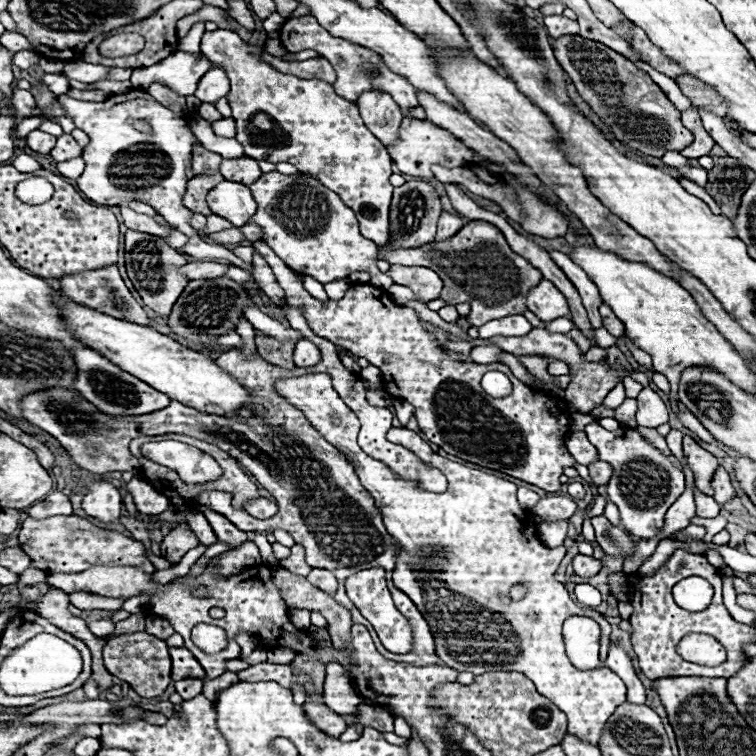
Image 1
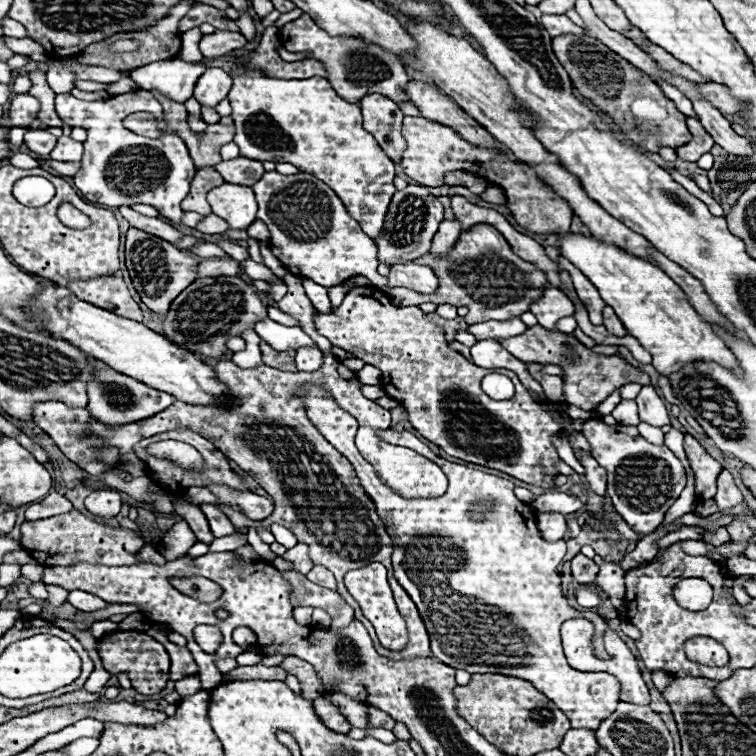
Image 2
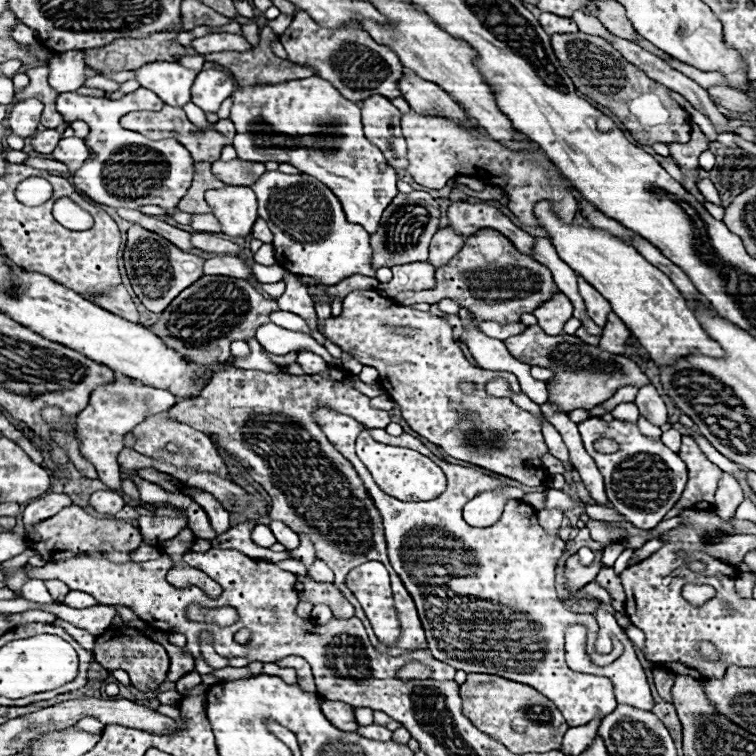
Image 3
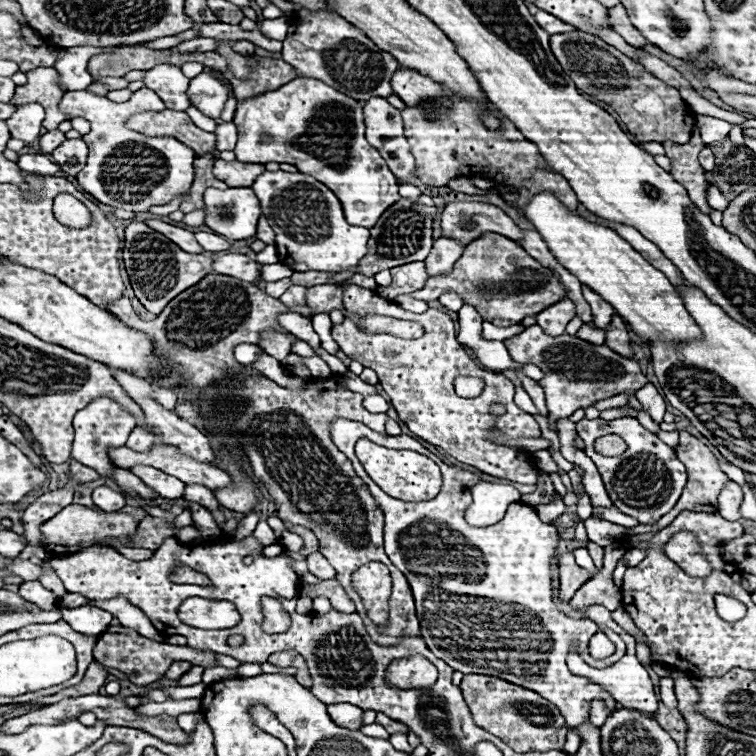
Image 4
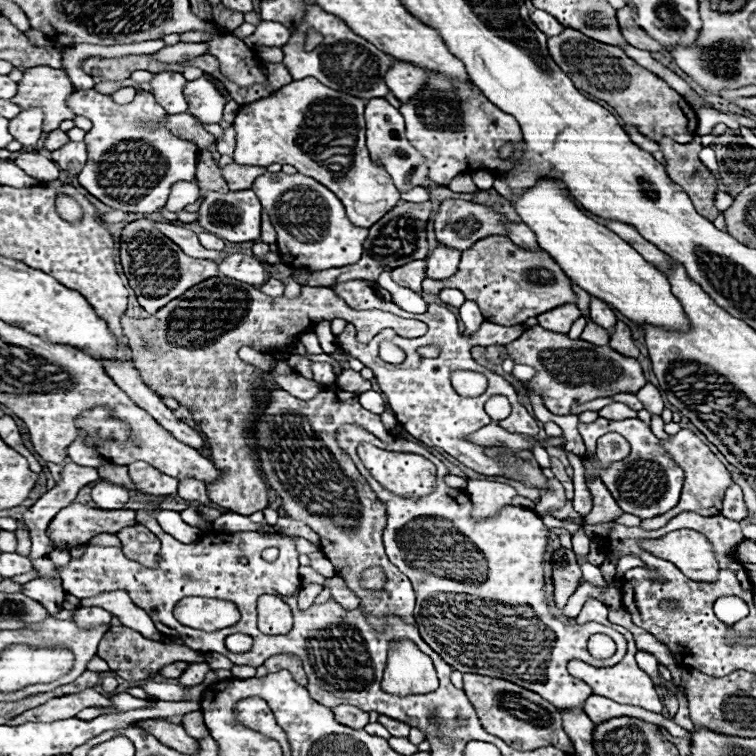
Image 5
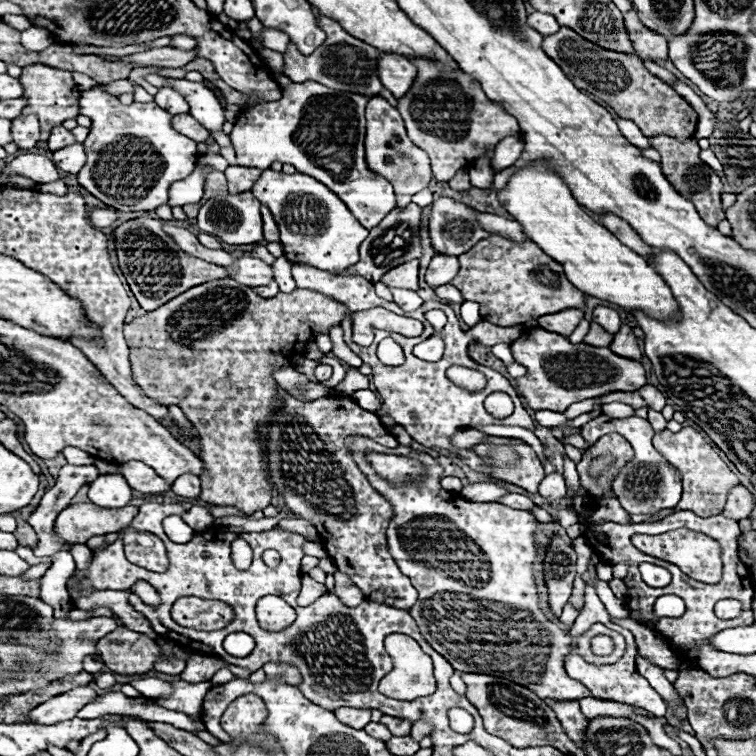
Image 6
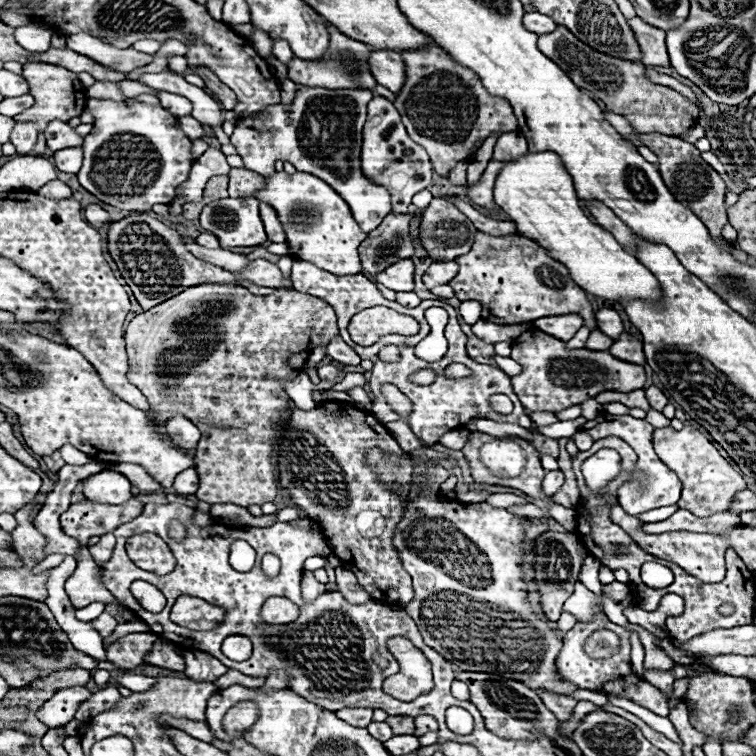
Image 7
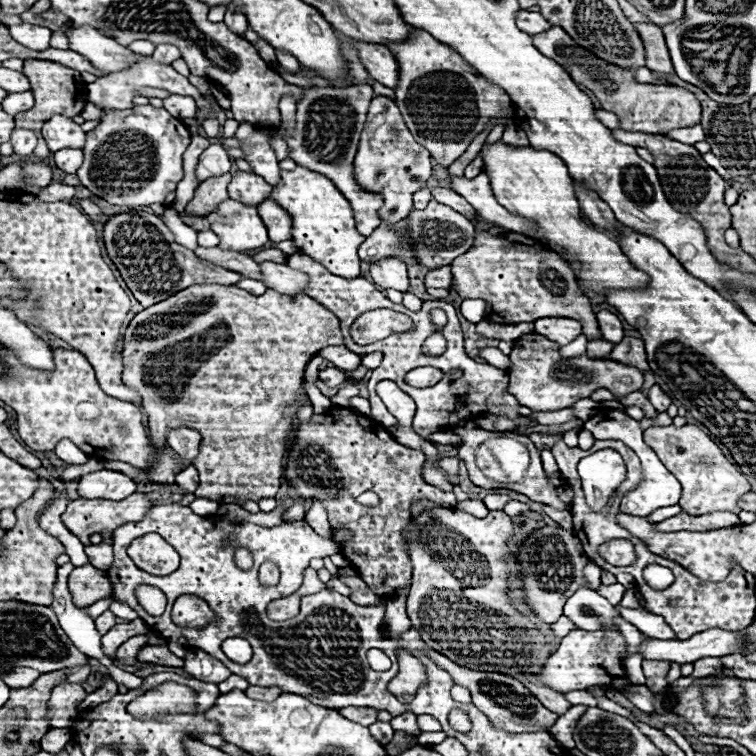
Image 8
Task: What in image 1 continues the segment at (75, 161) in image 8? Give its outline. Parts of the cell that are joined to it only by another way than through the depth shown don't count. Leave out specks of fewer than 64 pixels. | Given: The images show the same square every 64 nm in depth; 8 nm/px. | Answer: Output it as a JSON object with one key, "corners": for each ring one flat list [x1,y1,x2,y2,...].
{"corners":[[62,134,62,136,58,136,58,142,56,142,56,146,52,148,50,156,52,156,56,162,64,162,64,160,82,156,82,148,78,146,78,142,76,142,70,134]]}

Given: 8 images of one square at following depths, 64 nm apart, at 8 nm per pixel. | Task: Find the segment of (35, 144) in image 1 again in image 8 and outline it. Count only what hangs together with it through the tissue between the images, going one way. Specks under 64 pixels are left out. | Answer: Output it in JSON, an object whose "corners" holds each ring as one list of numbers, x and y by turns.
{"corners":[[52,116,42,128,42,136,52,152,58,148,84,148,84,132,64,116]]}

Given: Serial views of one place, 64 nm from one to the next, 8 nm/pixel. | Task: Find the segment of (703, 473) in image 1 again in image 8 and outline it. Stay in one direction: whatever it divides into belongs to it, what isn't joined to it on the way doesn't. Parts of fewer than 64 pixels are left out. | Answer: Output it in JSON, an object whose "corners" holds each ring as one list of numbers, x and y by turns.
{"corners":[[686,424,682,428,676,426,650,426,644,432,646,444,658,454,658,458,664,462,664,466,680,480,682,484,682,498,678,506,692,514,692,516,704,516,712,512,734,512,738,514,738,500,742,494,750,492,750,484,744,474,738,472,738,468,722,454,722,450,708,438,706,432,702,432,694,424]]}

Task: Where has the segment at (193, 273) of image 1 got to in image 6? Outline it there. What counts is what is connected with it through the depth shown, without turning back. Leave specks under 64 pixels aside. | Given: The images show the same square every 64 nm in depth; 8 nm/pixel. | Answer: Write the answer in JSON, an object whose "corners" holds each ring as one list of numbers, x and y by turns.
{"corners":[[240,256,226,270,228,270,230,278,234,278,240,284,252,286,252,288,266,286,268,282,272,282,272,266,254,256]]}

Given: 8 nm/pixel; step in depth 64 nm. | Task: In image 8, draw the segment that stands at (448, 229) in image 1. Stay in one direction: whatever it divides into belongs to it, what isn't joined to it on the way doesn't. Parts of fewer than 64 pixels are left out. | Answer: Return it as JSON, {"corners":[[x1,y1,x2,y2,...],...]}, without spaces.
{"corners":[[452,266,428,270,428,274,424,278,424,284,428,288,450,288,450,284,452,284]]}

